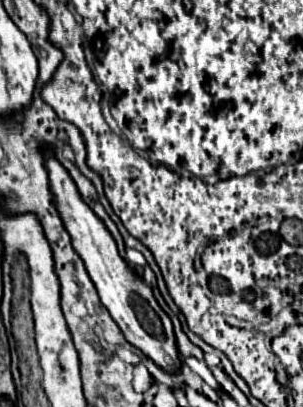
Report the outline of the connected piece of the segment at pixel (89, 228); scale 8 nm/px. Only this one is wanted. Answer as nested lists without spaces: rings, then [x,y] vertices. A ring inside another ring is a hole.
[[[47,153],[45,155],[45,165],[49,169],[49,181],[51,181],[51,191],[55,195],[57,211],[65,223],[65,229],[69,231],[73,239],[73,247],[83,259],[87,273],[91,281],[95,283],[101,303],[107,307],[119,329],[123,331],[125,339],[137,347],[145,357],[149,357],[157,367],[161,367],[167,373],[179,373],[181,369],[181,355],[177,349],[175,333],[171,327],[171,319],[165,315],[165,311],[157,305],[151,287],[133,275],[133,271],[127,267],[127,263],[119,257],[117,245],[111,237],[111,233],[105,229],[105,225],[97,219],[97,215],[81,201],[77,187],[69,173],[61,167],[61,163]]]

